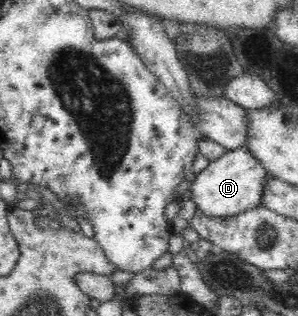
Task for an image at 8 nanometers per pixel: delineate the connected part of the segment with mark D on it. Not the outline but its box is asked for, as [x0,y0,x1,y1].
[189,147,270,217]

